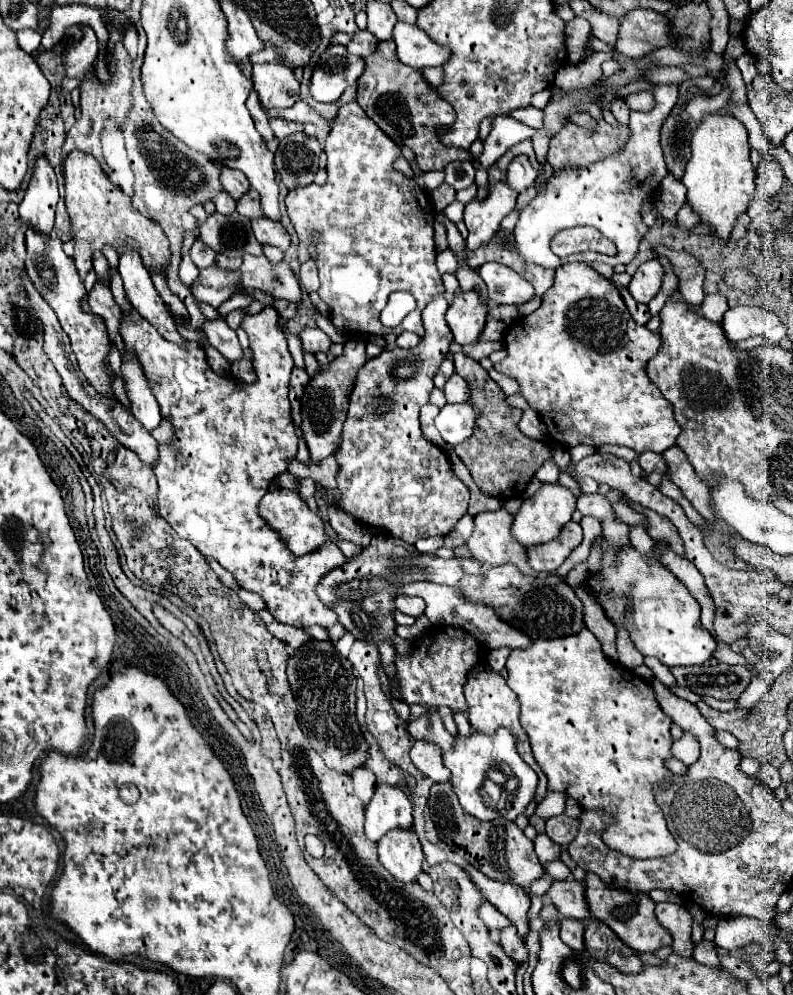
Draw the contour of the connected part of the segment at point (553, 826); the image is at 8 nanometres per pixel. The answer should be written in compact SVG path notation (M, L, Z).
M559 814L555 818L547 820L547 836L561 844L563 848L575 838L575 832L579 828L579 820L577 818L569 818L567 814Z

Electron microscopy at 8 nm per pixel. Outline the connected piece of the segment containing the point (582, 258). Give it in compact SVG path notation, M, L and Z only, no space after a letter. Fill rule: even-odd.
M657 84L653 90L655 106L651 112L638 112L631 110L629 130L631 136L625 146L605 160L593 162L583 168L561 168L553 172L545 188L521 210L521 218L515 226L515 244L517 252L537 266L559 268L567 262L603 262L609 266L615 264L629 264L639 248L639 240L647 234L649 226L641 220L643 204L651 202L655 196L661 180L669 174L663 152L659 146L659 130L663 120L669 116L671 108L677 100L677 84ZM575 226L593 226L603 236L617 244L615 256L603 256L597 252L577 252L565 258L559 258L551 252L551 240L559 230L575 228Z

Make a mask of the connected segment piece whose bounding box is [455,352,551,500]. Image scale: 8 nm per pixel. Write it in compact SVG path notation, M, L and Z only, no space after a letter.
M457 352L455 372L461 374L471 384L471 400L481 412L475 434L469 440L463 440L461 444L455 446L457 456L469 468L481 492L501 500L507 500L509 496L519 498L529 480L533 478L533 474L539 470L539 466L547 458L551 458L551 446L545 442L531 440L519 432L517 424L521 418L521 408L507 404L507 396L503 394L503 390L491 380L487 370L483 370L477 360L473 360L463 352Z

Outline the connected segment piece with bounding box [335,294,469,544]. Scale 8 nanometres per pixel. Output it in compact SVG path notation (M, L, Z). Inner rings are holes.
M439 294L423 310L425 334L419 346L411 350L387 348L377 358L365 362L365 366L357 374L353 392L349 396L347 420L343 424L341 434L343 440L335 454L335 460L341 466L337 474L339 490L343 494L339 498L341 508L351 512L355 520L361 520L371 528L387 530L383 534L401 538L407 544L415 544L419 538L447 536L455 528L459 518L467 512L469 504L469 488L453 474L447 454L439 446L423 438L419 426L419 408L429 402L429 394L433 390L433 376L445 360L453 342L451 330L445 322L445 312L447 300L443 298L443 294Z

